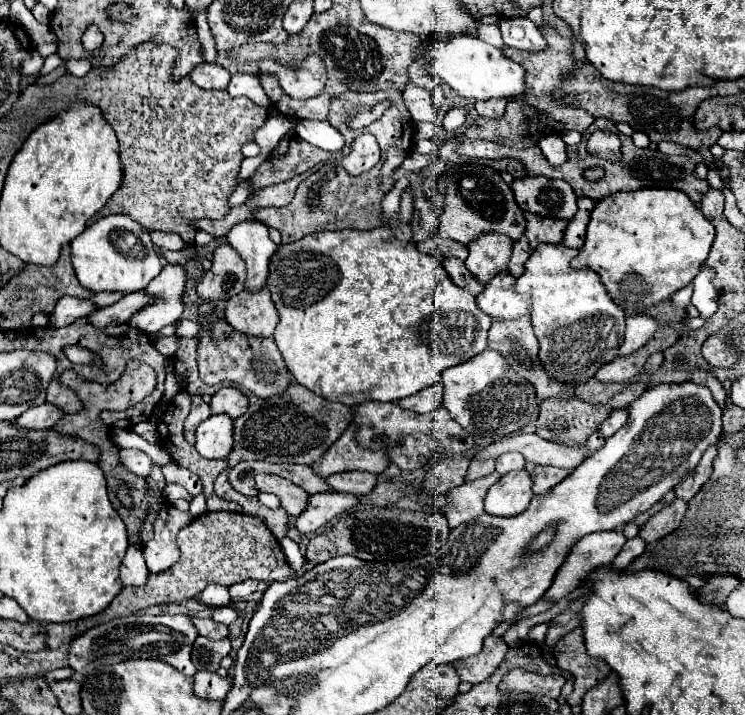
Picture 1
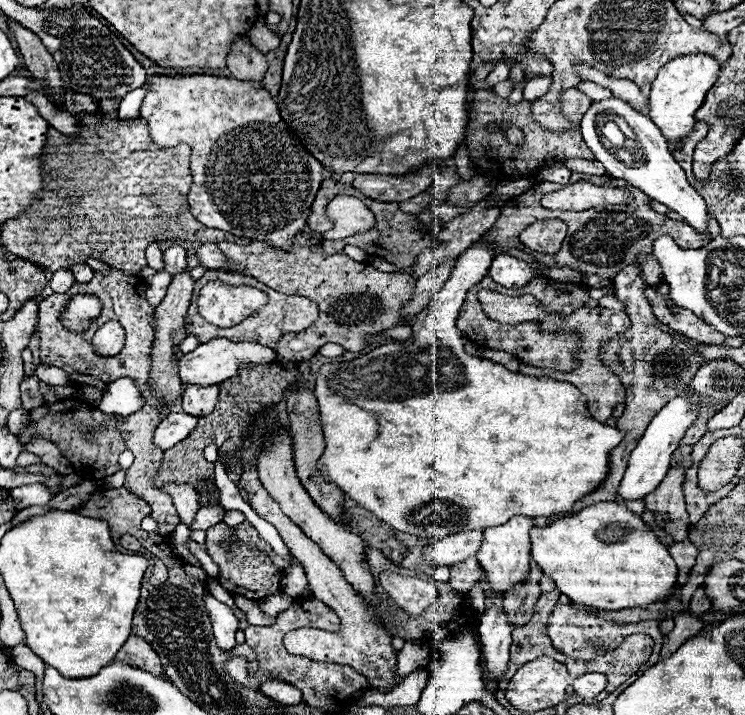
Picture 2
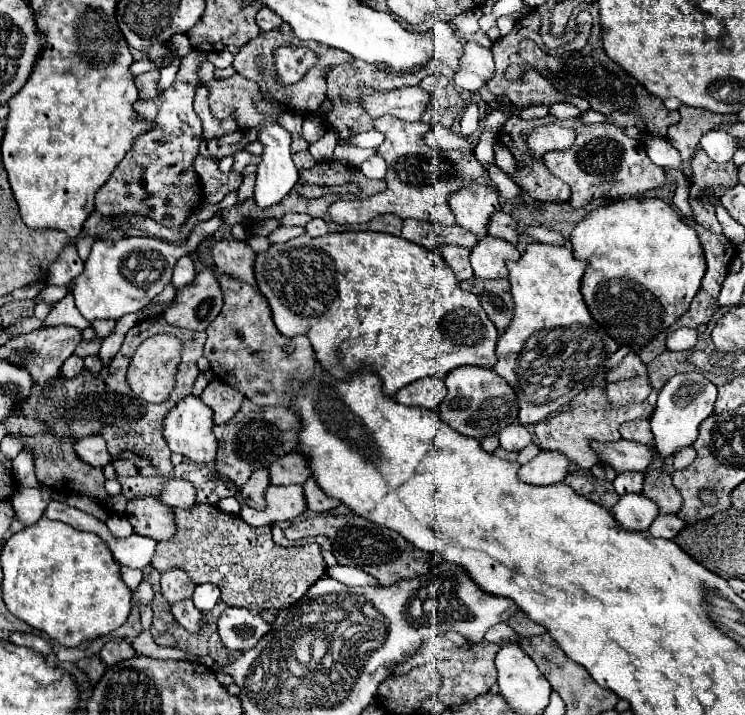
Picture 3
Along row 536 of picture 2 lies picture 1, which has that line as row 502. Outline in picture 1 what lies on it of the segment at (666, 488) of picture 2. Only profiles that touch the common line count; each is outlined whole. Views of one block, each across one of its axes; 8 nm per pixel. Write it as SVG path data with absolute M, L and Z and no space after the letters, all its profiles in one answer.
M676 498L668 508L660 510L656 516L652 516L652 518L646 522L646 526L640 530L638 536L640 536L646 544L656 542L656 540L668 536L668 534L674 532L674 530L680 526L680 522L684 520L686 508L688 508L686 502L682 502L682 500Z

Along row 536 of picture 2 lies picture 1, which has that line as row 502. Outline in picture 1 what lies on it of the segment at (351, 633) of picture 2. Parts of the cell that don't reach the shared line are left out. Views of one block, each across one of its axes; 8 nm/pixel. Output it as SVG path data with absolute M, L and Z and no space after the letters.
M258 476L256 478L256 486L260 492L272 492L280 498L282 508L290 514L290 516L300 516L306 508L306 502L310 498L310 494L306 490L302 490L300 486L292 484L290 480L284 480L280 476Z

